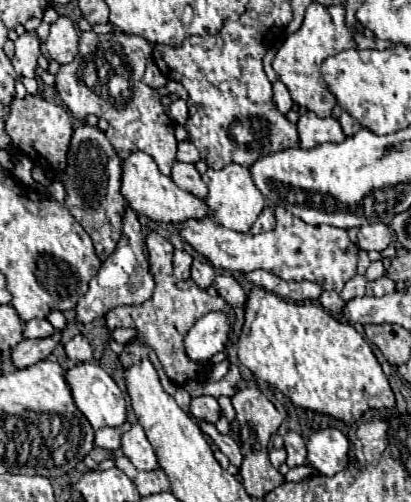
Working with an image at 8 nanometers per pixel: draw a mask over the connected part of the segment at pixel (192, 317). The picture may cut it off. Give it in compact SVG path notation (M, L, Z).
M151 231L147 235L147 251L149 251L149 267L155 279L155 291L149 301L141 305L121 305L115 307L107 313L107 327L135 327L139 331L139 337L155 349L167 377L175 385L183 385L187 379L199 379L201 383L205 381L205 365L199 367L199 363L191 363L183 351L183 335L207 313L211 311L221 311L228 315L231 327L234 323L234 309L219 295L209 295L205 289L201 289L193 279L177 279L173 275L171 267L171 257L173 257L173 245L161 237L159 233Z

